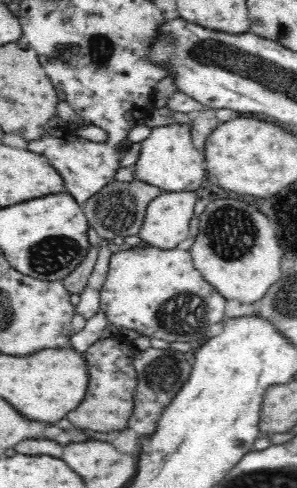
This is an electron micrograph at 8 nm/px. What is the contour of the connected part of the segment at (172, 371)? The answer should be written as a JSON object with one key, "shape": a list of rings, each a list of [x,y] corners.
{"shape":[[[153,347],[140,351],[134,358],[133,366],[138,374],[138,382],[134,393],[134,412],[129,418],[128,427],[139,436],[150,436],[155,431],[163,411],[169,407],[169,403],[177,395],[180,387],[189,379],[192,366],[185,359],[185,353],[177,349],[154,349]]]}

